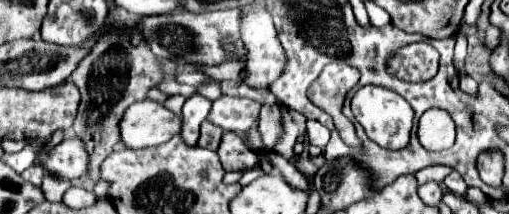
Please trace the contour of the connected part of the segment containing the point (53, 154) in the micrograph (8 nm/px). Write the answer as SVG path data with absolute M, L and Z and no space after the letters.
M66 137L52 149L46 149L46 143L40 145L36 159L46 173L60 177L60 181L82 177L88 167L88 153L84 153L84 143L78 137Z

